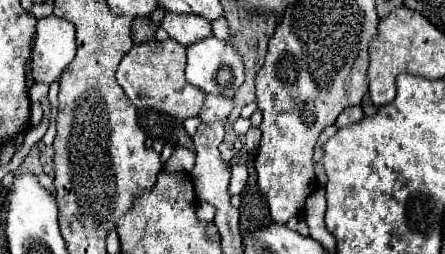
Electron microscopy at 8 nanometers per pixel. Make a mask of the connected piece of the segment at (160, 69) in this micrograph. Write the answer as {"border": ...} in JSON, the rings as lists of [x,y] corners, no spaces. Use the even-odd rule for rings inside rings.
{"border":[[[174,39],[166,41],[148,41],[144,45],[134,45],[122,59],[116,71],[116,81],[124,89],[130,103],[138,109],[154,109],[166,113],[178,121],[186,121],[190,117],[198,117],[202,109],[202,101],[206,93],[198,87],[190,85],[184,79],[186,65],[186,47],[176,43]]]}

